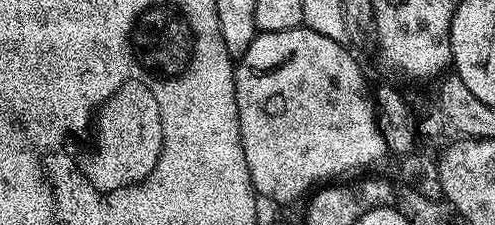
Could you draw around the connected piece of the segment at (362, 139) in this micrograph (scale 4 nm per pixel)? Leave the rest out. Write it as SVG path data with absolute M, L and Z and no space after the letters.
M302 27L278 33L258 32L251 47L247 47L245 54L236 62L233 78L235 79L235 99L239 107L239 131L243 139L243 155L247 155L247 167L251 171L251 183L258 194L261 192L263 196L274 197L277 201L293 201L301 196L304 198L318 183L340 178L337 177L340 173L349 173L352 169L363 168L364 165L373 165L381 156L386 156L383 135L377 126L377 112L371 100L370 90L369 93L365 90L365 77L361 74L361 65L348 51L350 52L342 42L327 39L327 35L319 35L319 31Z

